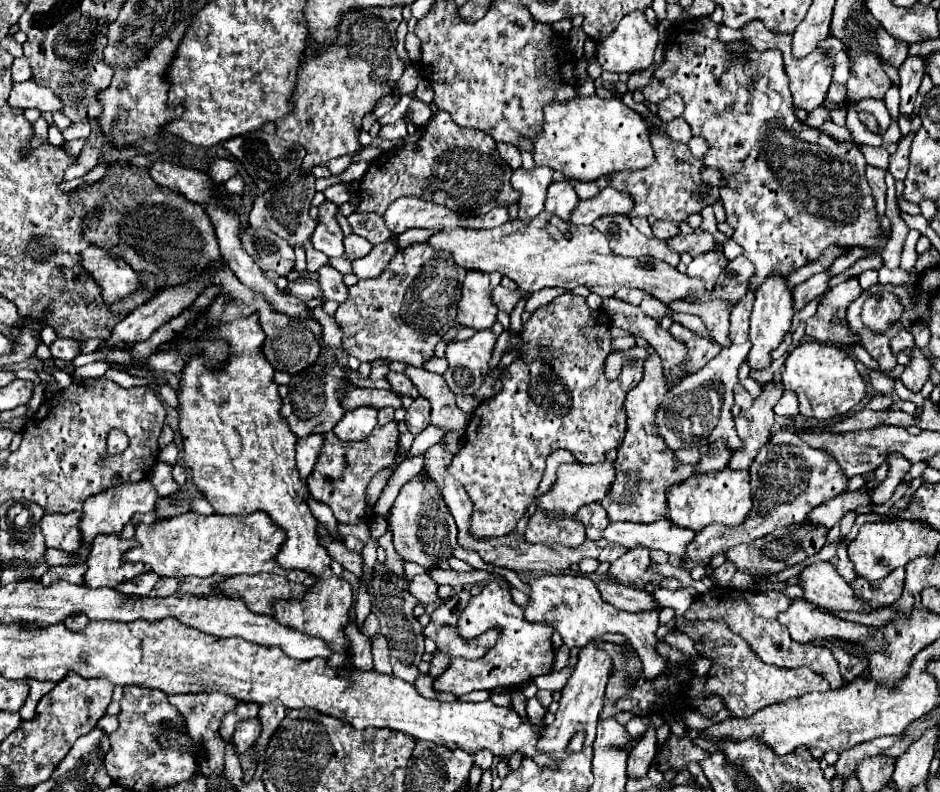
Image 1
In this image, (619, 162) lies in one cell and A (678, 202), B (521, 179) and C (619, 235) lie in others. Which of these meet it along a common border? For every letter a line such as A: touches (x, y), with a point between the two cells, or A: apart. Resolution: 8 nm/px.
A: touches (642, 168)
B: touches (548, 167)
C: apart

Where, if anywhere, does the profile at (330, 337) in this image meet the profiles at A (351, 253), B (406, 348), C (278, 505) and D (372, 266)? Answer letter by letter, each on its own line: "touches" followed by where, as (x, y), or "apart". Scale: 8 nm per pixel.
A: apart
B: touches (340, 329)
C: touches (286, 420)
D: apart

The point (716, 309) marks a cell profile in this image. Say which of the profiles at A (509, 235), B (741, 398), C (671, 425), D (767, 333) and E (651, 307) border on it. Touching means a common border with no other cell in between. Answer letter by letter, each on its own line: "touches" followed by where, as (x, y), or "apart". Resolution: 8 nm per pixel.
A: touches (713, 299)
B: apart
C: touches (728, 328)
D: apart
E: touches (672, 308)

